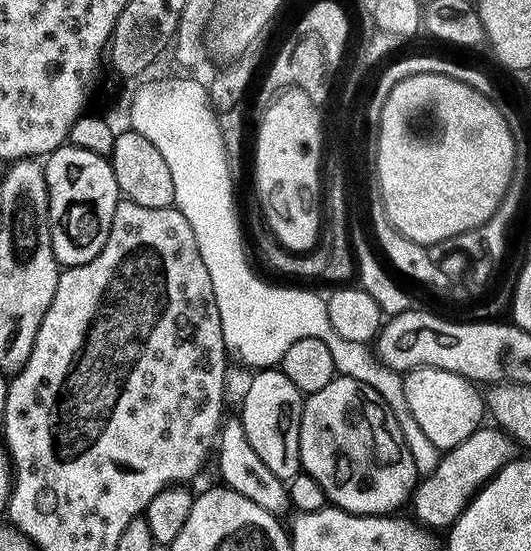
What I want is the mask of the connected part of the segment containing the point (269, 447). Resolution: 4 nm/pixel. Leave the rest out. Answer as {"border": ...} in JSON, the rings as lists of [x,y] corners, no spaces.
{"border":[[[279,368],[259,370],[256,377],[248,385],[244,393],[244,410],[238,414],[238,420],[244,426],[246,439],[250,439],[250,447],[258,454],[258,459],[278,475],[286,483],[301,472],[300,464],[300,420],[304,410],[305,398],[286,379]]]}

